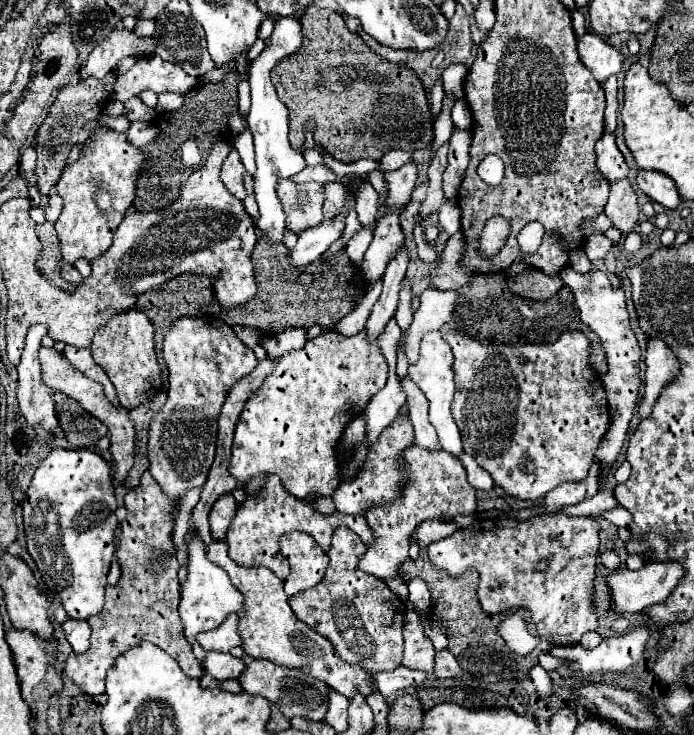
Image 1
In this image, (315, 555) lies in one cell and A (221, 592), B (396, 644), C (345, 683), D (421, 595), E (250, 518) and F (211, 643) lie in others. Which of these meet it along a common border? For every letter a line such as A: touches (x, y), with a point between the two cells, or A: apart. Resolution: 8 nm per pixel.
A: apart
B: touches (318, 582)
C: touches (284, 590)
D: apart
E: touches (286, 558)
F: apart

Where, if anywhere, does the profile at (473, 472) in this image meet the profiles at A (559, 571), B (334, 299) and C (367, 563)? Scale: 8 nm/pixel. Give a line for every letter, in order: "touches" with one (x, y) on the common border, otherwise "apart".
A: apart
B: apart
C: touches (466, 474)

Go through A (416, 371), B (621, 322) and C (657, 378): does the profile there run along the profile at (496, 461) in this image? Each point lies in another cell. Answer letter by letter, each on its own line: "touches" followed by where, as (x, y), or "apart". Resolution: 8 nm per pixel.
A: touches (454, 390)
B: touches (610, 416)
C: apart

